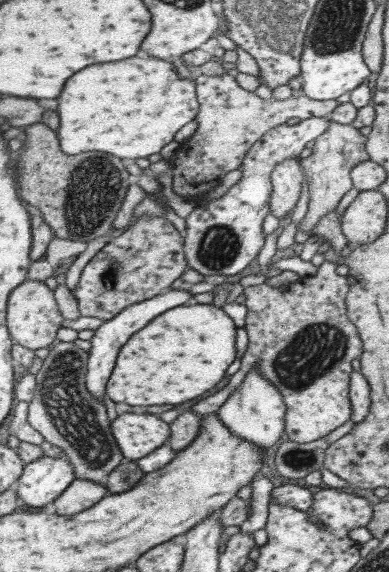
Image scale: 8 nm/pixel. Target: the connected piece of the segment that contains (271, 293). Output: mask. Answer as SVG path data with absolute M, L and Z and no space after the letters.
M323 260L315 275L300 277L288 285L274 288L263 283L243 288L246 307L243 327L249 342L245 347L245 353L241 356L239 370L231 375L223 389L197 401L191 407L195 414L216 413L227 396L239 389L247 373L255 369L263 379L269 381L269 385L273 385L281 393L285 405L284 431L289 441L309 443L321 439L351 418L347 381L349 381L351 361L361 355L361 341L357 329L346 316L345 296L349 283L346 276L335 272L335 267L333 262Z

